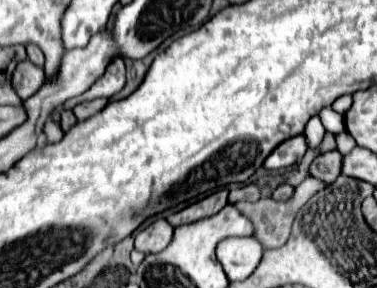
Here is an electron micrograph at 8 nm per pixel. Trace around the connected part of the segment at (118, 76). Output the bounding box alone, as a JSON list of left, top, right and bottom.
[62,59,126,109]

